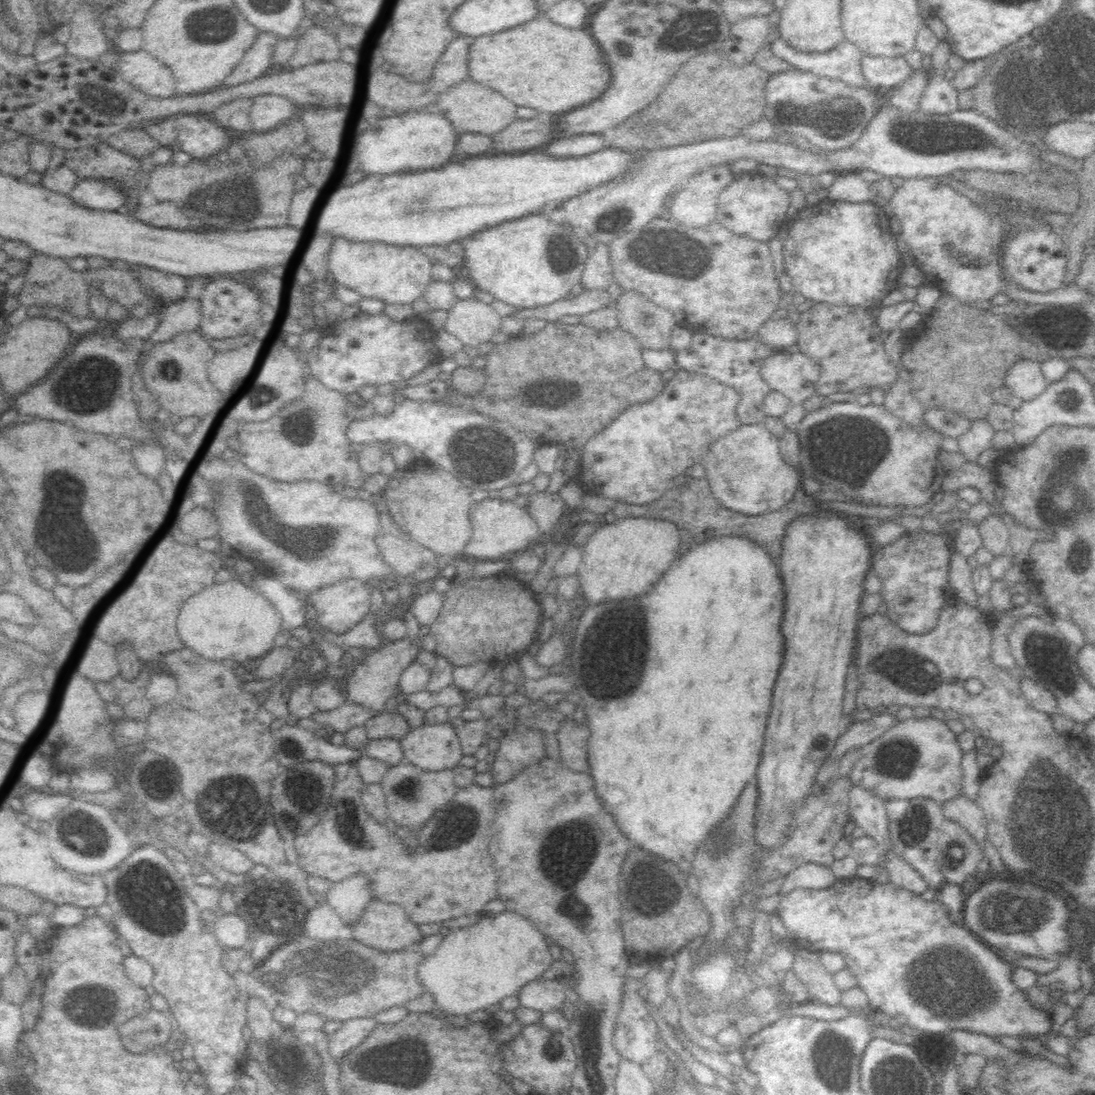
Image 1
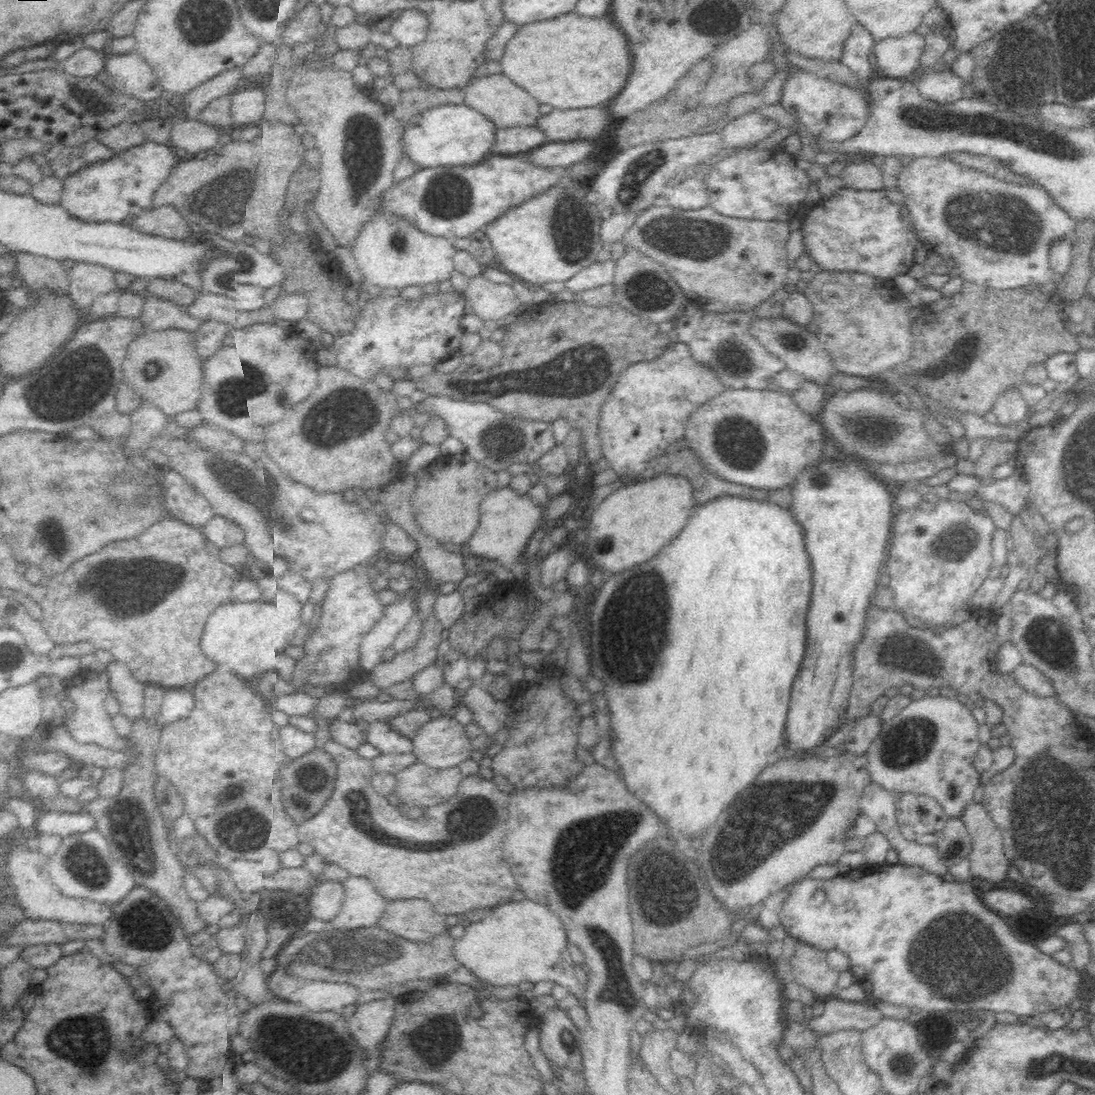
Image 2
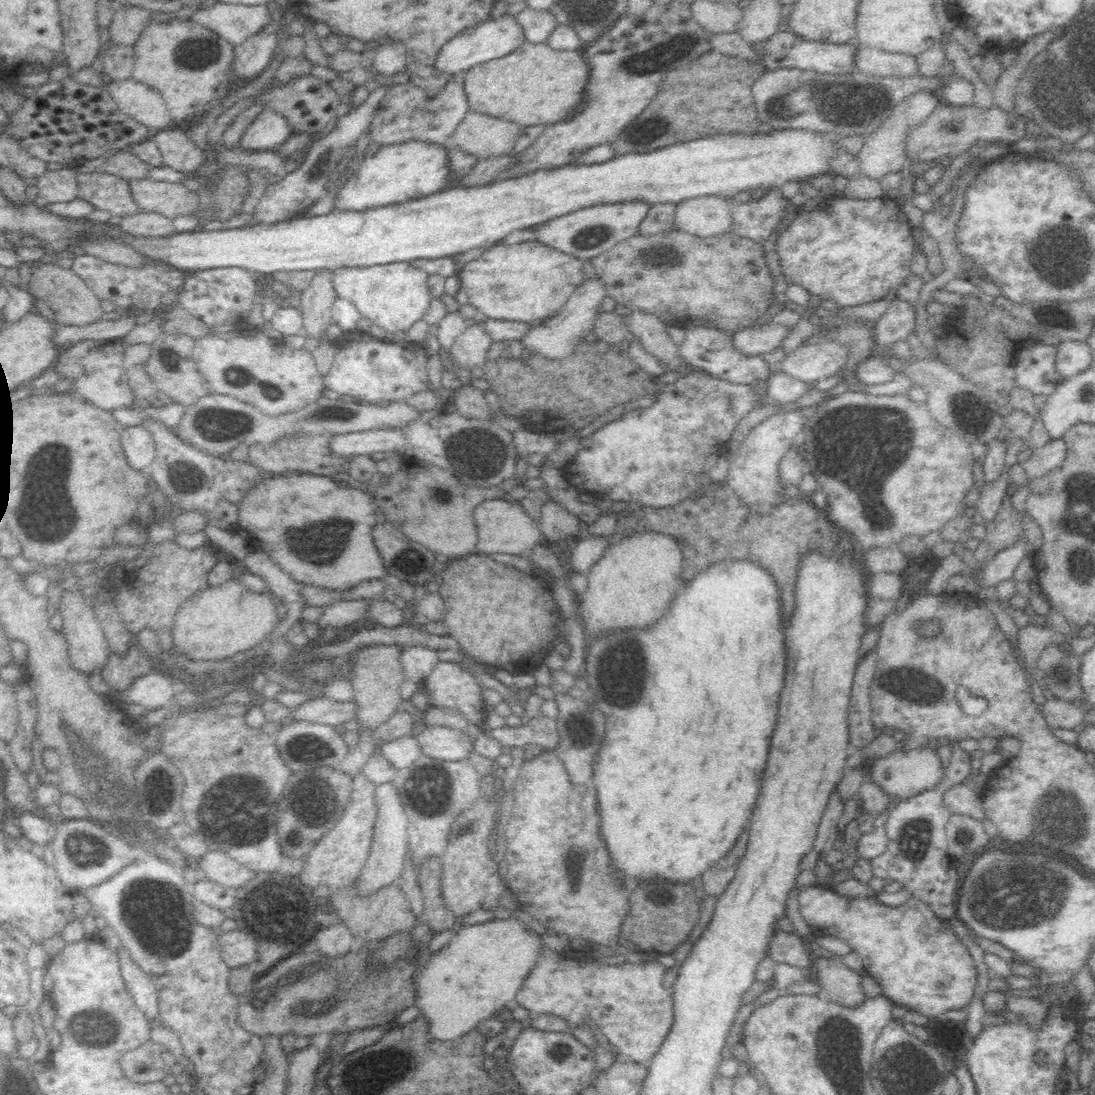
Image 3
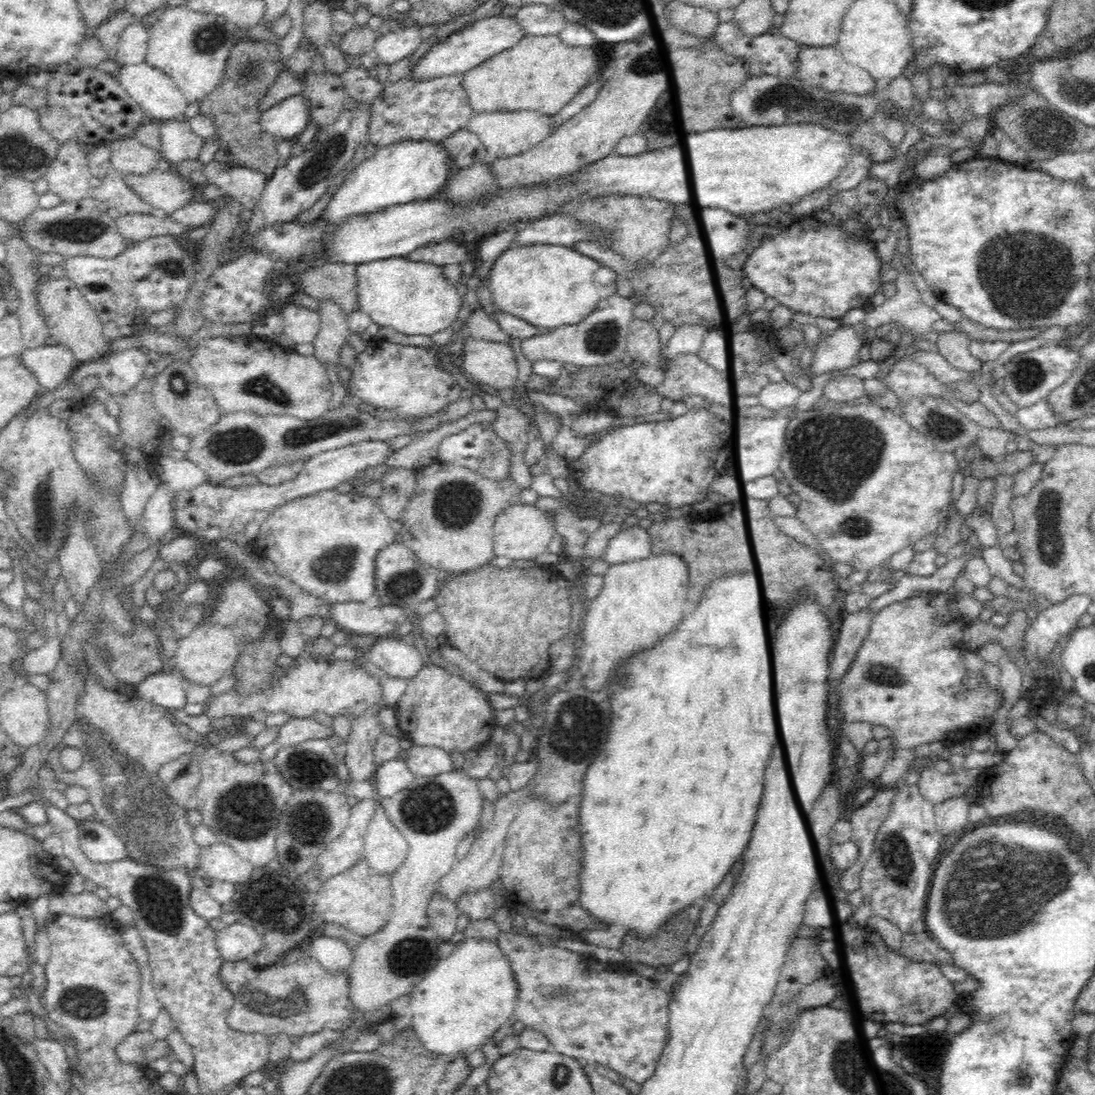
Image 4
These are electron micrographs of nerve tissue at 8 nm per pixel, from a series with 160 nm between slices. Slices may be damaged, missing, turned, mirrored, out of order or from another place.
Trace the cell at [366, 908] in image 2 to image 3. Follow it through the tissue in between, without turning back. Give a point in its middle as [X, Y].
[386, 862]

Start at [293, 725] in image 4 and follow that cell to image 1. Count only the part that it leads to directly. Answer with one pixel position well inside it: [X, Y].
[348, 716]

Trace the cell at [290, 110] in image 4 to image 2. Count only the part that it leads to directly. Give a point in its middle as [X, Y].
[248, 105]

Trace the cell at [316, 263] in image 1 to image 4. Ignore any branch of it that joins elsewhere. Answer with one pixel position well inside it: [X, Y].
[334, 332]

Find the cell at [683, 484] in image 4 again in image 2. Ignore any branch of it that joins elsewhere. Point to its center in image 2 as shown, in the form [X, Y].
[647, 411]

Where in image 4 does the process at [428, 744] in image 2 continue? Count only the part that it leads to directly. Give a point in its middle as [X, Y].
[424, 761]

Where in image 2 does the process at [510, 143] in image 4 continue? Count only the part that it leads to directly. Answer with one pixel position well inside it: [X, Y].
[506, 105]

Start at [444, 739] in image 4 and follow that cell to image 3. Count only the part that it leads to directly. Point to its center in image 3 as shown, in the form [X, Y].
[452, 687]

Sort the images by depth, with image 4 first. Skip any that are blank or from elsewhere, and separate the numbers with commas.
4, 3, 1, 2

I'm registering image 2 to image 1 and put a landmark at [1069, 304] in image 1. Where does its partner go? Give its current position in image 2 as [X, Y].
[1092, 290]

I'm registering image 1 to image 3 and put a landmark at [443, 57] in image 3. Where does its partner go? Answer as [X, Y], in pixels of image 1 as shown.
[424, 34]

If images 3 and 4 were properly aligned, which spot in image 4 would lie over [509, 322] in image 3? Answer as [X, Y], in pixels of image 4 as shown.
[537, 318]

